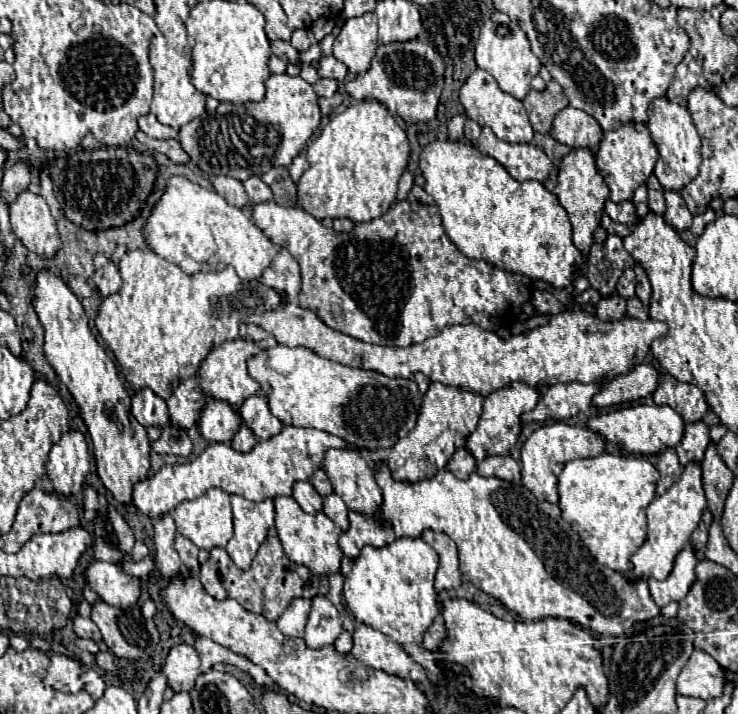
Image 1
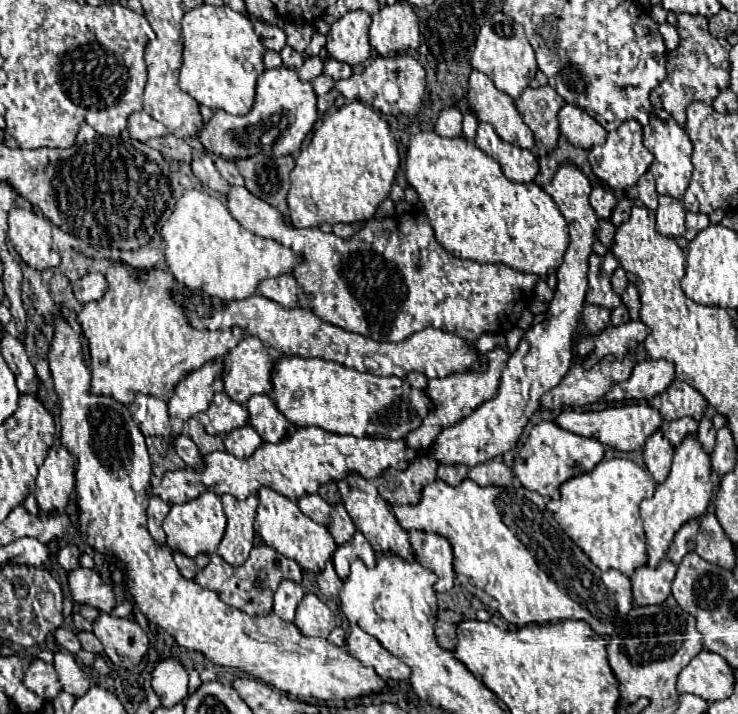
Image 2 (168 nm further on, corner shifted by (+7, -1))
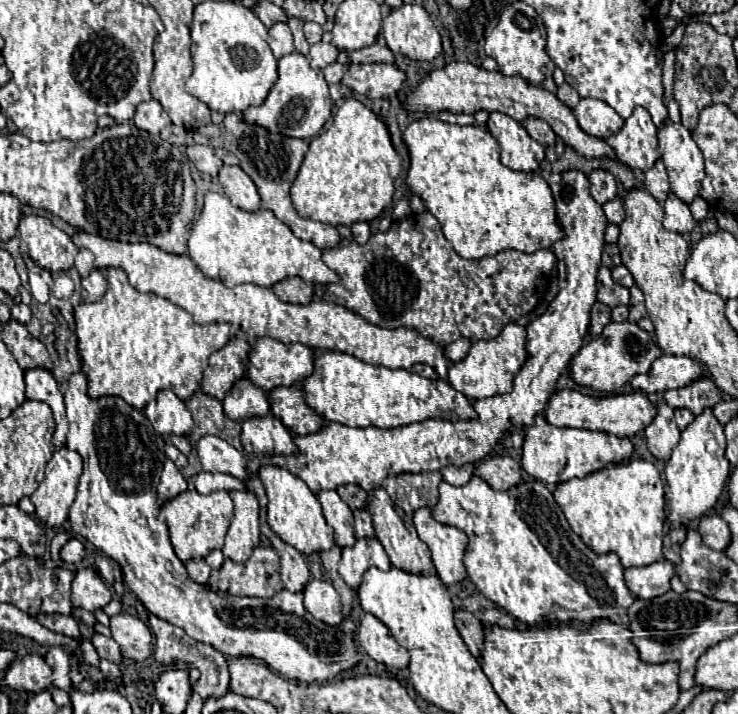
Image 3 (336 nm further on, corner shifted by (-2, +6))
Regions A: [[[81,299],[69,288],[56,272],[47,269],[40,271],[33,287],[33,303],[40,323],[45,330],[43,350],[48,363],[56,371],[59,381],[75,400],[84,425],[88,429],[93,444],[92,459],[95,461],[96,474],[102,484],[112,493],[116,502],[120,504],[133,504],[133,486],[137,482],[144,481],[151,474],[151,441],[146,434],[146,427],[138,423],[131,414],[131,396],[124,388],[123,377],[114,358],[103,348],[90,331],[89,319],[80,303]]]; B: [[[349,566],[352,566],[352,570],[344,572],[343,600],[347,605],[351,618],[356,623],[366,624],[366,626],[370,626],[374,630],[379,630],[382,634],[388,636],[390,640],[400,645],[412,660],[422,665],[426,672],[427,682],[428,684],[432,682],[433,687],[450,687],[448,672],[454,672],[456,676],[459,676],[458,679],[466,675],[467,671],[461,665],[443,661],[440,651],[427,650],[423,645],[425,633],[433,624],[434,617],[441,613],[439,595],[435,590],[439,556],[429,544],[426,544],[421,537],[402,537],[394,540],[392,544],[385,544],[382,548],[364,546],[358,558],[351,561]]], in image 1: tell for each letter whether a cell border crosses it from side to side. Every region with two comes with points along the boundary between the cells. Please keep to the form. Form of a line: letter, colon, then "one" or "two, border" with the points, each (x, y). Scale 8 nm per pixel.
A: one
B: one

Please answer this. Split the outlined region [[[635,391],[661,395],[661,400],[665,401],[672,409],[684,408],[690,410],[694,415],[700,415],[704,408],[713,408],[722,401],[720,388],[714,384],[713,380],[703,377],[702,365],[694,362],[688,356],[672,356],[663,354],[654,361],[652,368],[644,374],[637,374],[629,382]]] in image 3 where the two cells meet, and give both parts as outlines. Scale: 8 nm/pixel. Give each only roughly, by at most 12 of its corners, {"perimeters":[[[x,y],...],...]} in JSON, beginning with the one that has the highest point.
{"perimeters":[[[663,354],[629,384],[661,395],[703,377],[688,356]],[[702,377],[662,393],[672,409],[700,415],[722,401],[713,380]]]}

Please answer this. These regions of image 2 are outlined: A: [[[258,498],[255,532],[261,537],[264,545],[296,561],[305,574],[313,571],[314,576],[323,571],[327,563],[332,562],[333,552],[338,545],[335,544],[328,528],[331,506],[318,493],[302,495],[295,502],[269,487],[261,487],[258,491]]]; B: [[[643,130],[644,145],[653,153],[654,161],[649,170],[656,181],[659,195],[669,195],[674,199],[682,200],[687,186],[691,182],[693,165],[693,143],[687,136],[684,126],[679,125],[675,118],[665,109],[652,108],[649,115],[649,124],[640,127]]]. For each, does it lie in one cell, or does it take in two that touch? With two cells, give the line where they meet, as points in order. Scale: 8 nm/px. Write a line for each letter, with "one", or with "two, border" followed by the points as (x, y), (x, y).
A: two, border (296, 501), (297, 506), (305, 514), (316, 522), (327, 526)
B: one

